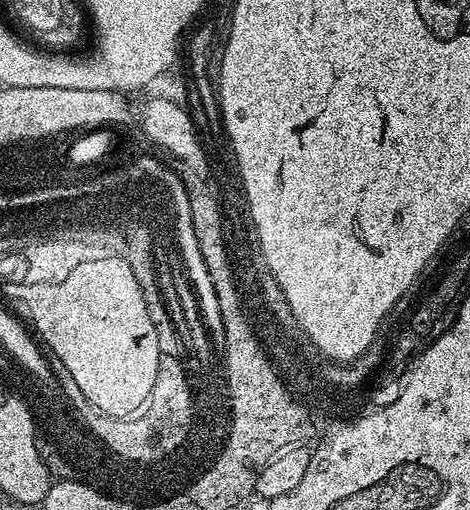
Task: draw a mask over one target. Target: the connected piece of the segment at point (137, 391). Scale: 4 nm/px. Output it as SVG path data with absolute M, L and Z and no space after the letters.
M120 256L86 262L86 268L78 268L66 284L33 289L26 300L30 300L30 312L34 312L34 320L38 320L38 333L43 332L46 342L54 344L54 352L60 353L64 361L61 370L72 376L90 405L114 417L136 412L155 388L159 350L156 326L152 318L148 318L148 306L144 306L144 294L140 282L136 282L136 274L132 274L132 266Z

